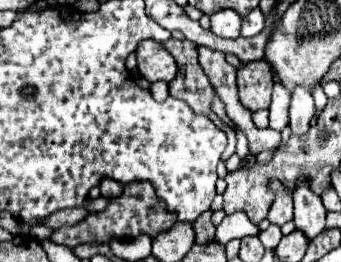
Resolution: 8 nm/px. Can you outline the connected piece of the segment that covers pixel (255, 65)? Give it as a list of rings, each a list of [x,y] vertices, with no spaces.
[[[260,59],[250,61],[238,69],[238,89],[240,89],[240,101],[250,109],[268,109],[272,99],[272,67]]]

